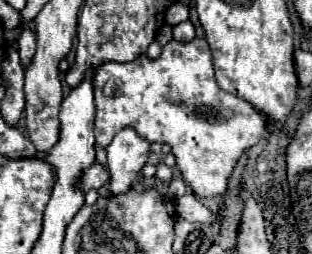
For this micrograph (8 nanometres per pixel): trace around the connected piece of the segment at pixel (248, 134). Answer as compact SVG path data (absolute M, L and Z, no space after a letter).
M195 38L187 44L171 40L163 54L157 60L149 60L147 56L139 56L133 62L103 62L93 78L95 86L95 138L101 148L111 144L113 136L125 128L135 124L136 132L149 143L169 144L177 158L177 170L183 180L193 188L197 196L211 198L217 194L225 194L229 186L229 176L239 160L239 156L255 146L267 134L265 116L259 114L249 102L225 92L219 88L213 70L213 56L209 44L203 38Z

